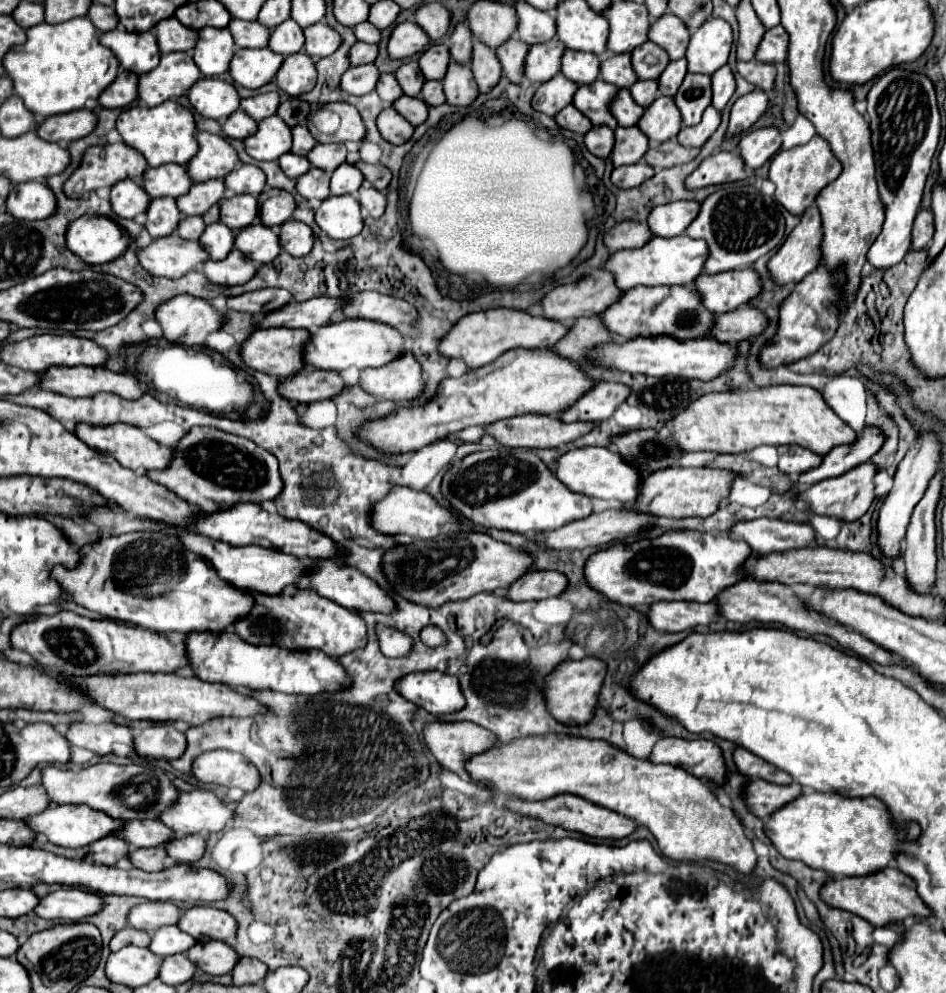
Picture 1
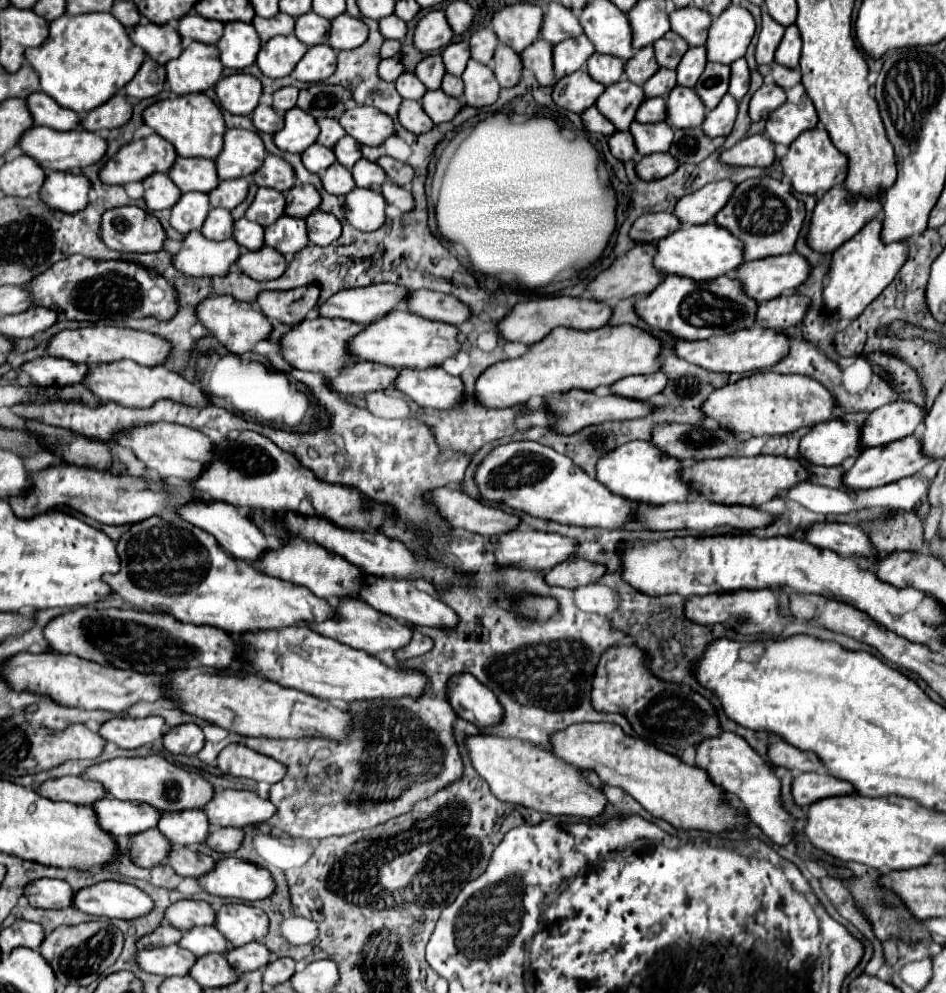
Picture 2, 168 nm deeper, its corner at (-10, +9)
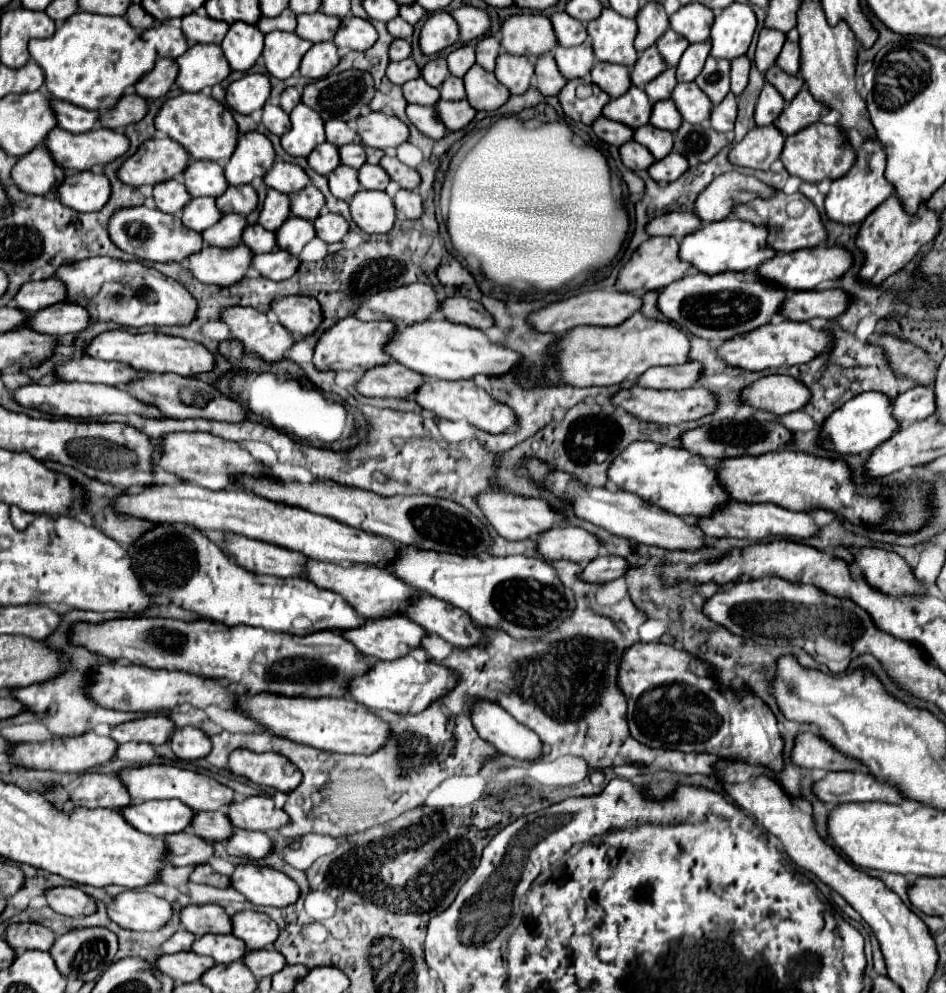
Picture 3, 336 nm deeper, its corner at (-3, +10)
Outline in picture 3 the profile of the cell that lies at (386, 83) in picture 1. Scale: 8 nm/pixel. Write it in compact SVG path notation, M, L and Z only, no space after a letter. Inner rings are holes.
M414 78L414 80L406 82L406 84L402 84L402 94L404 94L406 102L422 104L422 106L432 106L440 98L438 88L428 86L424 82L424 78Z

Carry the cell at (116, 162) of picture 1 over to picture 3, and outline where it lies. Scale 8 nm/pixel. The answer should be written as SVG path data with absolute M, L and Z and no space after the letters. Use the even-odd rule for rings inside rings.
M150 138L138 146L134 156L130 156L128 160L122 162L122 166L118 168L116 174L124 184L130 184L130 186L158 184L158 182L164 182L164 180L170 180L170 178L182 174L182 168L186 164L188 164L188 154L178 142L174 142L170 138Z

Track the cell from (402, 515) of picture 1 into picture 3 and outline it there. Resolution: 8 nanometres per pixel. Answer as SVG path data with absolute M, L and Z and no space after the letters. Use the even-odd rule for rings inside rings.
M480 492L474 496L474 502L478 508L484 512L488 524L496 530L498 536L506 540L524 540L524 538L536 538L540 532L552 528L554 524L562 524L562 516L554 514L548 506L548 502L540 498L520 498L512 494L502 494L502 492Z

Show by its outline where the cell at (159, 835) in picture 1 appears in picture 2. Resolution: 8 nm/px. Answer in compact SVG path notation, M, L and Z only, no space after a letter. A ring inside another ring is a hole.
M200 809L164 812L159 821L159 831L177 847L191 843L205 843L211 823Z

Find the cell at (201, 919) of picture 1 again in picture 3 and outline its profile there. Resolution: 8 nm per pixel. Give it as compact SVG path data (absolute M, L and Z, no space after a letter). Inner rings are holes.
M256 910L236 912L232 918L232 934L240 938L248 950L270 946L278 938L278 926L272 918Z

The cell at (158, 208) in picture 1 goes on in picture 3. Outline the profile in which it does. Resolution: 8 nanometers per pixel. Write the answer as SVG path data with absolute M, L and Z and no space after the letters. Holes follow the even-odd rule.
M192 198L180 212L180 220L186 228L194 232L202 232L204 228L210 228L214 222L218 222L220 212L214 204L214 198Z

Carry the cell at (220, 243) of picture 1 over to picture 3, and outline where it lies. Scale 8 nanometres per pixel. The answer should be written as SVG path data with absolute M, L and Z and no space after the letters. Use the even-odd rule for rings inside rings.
M246 226L242 232L242 244L246 244L254 254L264 254L274 248L274 232L264 230L262 226Z

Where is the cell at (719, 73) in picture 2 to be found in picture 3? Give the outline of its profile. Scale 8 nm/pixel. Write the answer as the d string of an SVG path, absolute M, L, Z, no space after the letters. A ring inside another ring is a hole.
M708 58L702 72L694 80L702 92L710 98L712 104L718 104L724 100L724 96L730 92L730 62L728 60L714 60Z

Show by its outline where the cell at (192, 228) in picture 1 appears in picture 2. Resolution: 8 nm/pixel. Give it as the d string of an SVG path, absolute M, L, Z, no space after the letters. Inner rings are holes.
M211 209L201 233L211 241L231 239L231 233L233 233L231 211L229 209Z

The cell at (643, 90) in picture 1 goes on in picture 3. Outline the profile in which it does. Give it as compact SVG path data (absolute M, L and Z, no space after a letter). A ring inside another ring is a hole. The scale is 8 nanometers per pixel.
M670 66L666 68L662 74L658 74L652 82L646 84L646 94L650 100L666 100L670 98L670 92L674 90L674 84L676 84L676 78L674 78L676 70Z

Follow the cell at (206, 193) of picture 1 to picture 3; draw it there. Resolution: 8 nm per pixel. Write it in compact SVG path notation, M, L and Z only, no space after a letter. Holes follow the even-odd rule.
M250 184L244 186L228 186L224 194L216 198L216 206L220 212L238 212L248 214L256 208L258 196Z

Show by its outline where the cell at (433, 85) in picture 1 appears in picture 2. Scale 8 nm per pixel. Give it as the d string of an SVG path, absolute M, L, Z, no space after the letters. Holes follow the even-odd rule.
M445 75L441 89L451 97L463 97L463 81L455 75Z

